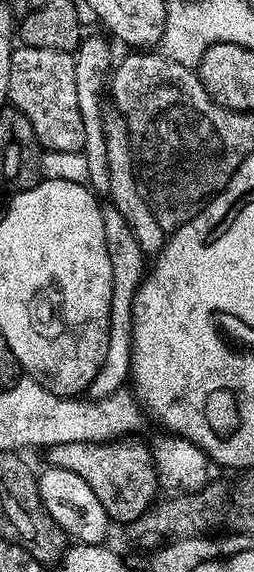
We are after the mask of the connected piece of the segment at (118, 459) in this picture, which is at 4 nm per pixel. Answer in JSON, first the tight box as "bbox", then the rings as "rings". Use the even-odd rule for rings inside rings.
{"bbox":[47,439,158,527],"rings":[[[133,439],[103,441],[102,443],[58,443],[47,446],[47,464],[62,467],[62,471],[71,471],[79,475],[98,495],[102,507],[106,507],[113,522],[121,521],[124,527],[137,521],[151,509],[157,500],[158,478],[156,464],[152,461],[152,450],[147,444]]]}

